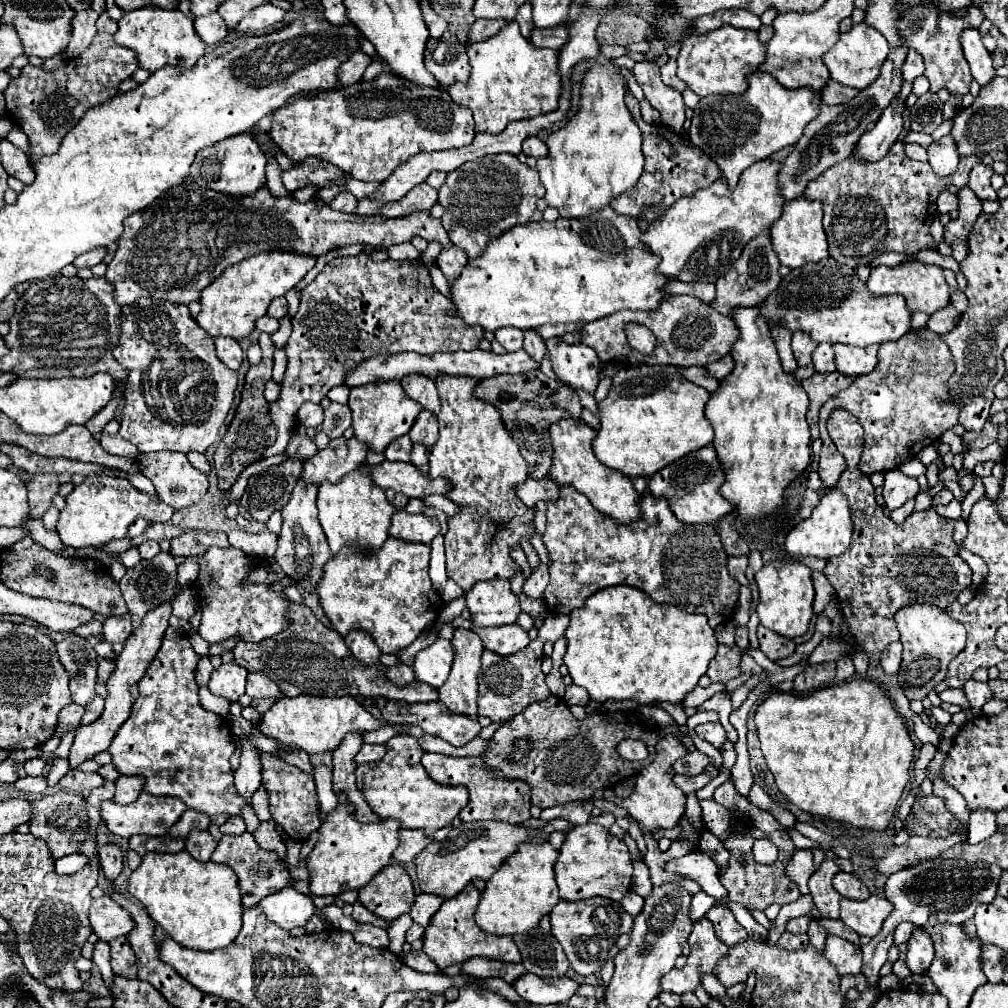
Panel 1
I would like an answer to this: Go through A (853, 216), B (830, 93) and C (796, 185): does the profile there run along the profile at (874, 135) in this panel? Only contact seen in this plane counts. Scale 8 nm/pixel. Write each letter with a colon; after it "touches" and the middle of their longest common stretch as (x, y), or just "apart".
A: touches (877, 159)
B: apart
C: touches (885, 107)

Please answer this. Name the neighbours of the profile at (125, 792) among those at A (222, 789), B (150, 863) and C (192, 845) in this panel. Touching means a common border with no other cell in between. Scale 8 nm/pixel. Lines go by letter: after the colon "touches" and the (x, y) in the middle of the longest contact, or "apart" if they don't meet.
A: touches (136, 775)
B: apart
C: apart

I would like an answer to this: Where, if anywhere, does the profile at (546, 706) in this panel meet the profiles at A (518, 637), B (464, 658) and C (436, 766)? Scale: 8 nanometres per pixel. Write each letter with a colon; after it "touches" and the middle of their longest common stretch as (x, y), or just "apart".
A: apart
B: apart
C: touches (508, 777)

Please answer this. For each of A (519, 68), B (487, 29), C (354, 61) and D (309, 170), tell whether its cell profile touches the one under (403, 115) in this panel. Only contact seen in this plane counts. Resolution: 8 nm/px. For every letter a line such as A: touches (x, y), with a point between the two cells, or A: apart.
A: touches (463, 106)
B: apart
C: touches (349, 85)
D: touches (326, 161)

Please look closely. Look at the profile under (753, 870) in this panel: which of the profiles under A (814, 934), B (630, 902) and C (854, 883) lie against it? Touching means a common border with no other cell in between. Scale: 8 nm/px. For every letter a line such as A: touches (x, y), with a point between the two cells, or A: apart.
A: apart
B: apart
C: apart

